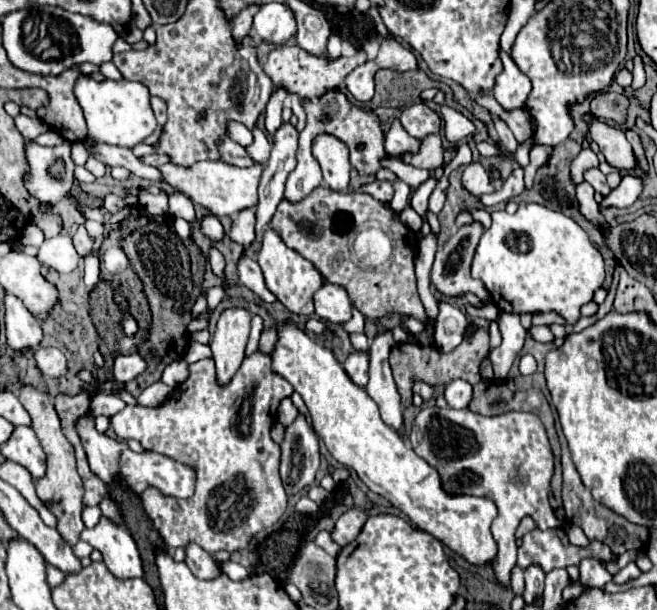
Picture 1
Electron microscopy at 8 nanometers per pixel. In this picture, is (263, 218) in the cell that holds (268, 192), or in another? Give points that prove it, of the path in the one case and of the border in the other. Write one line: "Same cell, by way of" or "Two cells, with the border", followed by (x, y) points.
Same cell, by way of (264, 203)

